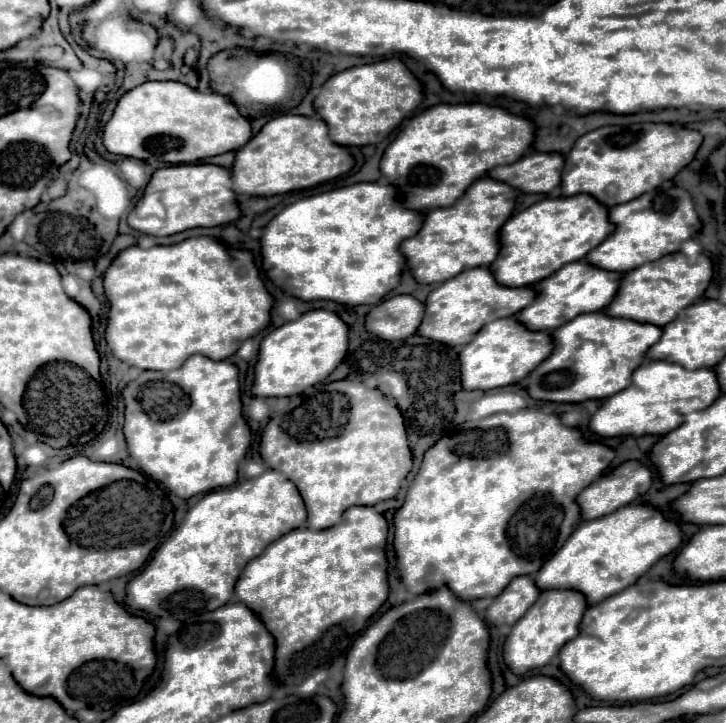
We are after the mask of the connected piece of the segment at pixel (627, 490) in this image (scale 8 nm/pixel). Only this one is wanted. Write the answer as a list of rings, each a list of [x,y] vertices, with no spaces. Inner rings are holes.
[[[624,462],[618,468],[614,468],[610,474],[596,480],[596,484],[590,484],[576,500],[580,500],[580,520],[596,520],[600,516],[606,516],[608,512],[616,512],[616,508],[622,508],[626,504],[636,502],[642,494],[648,492],[652,484],[650,470],[640,462]]]

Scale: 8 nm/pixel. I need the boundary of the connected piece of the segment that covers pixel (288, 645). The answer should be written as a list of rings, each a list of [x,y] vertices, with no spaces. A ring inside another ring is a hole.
[[[352,506],[344,512],[342,522],[326,528],[326,530],[310,530],[310,528],[296,528],[288,534],[284,534],[280,540],[272,542],[262,556],[256,556],[256,560],[250,560],[244,568],[244,572],[240,574],[240,580],[236,580],[236,600],[246,604],[268,628],[268,632],[274,636],[276,640],[276,652],[274,652],[274,676],[270,672],[270,678],[276,682],[276,686],[280,688],[296,688],[300,686],[306,678],[302,676],[312,676],[318,670],[326,670],[330,668],[330,658],[332,656],[344,656],[348,652],[348,648],[352,646],[352,640],[356,638],[356,634],[366,626],[366,622],[378,612],[378,608],[384,604],[384,600],[388,598],[388,584],[386,584],[386,554],[384,554],[384,546],[386,546],[386,536],[388,536],[388,522],[384,520],[382,514],[378,514],[374,508],[370,506]]]

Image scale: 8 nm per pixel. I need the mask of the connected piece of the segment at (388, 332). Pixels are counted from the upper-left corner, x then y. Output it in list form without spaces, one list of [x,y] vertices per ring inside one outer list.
[[[398,294],[376,304],[368,314],[364,328],[366,332],[392,342],[404,340],[416,332],[424,316],[424,304],[412,296]]]

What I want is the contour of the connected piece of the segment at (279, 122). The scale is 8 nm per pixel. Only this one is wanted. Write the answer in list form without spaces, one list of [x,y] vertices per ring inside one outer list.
[[[282,114],[268,120],[244,148],[236,150],[230,176],[236,194],[274,196],[334,180],[346,174],[352,166],[354,158],[344,146],[338,146],[328,138],[326,124],[320,118]]]

